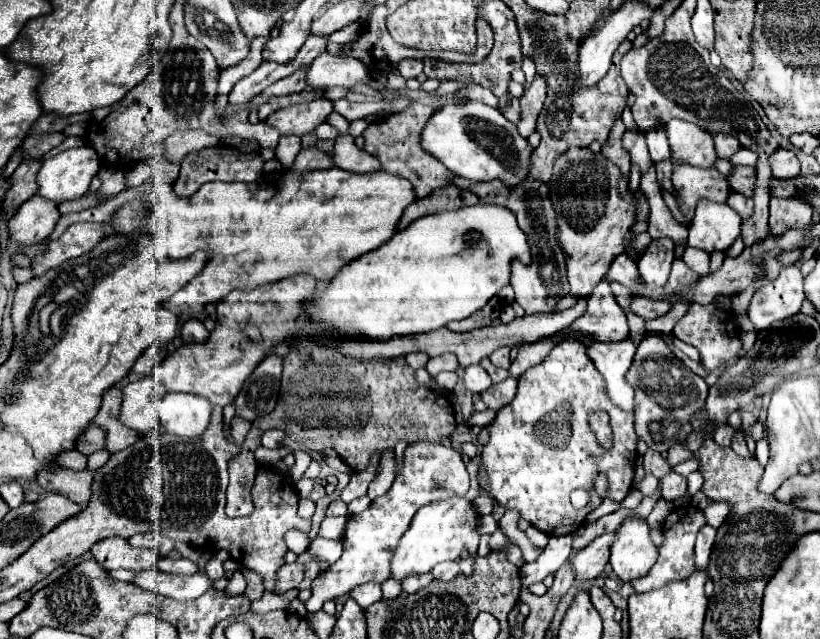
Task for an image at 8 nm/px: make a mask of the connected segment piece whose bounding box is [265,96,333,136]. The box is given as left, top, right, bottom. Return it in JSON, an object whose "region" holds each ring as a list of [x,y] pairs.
{"region":[[[315,98],[305,104],[295,104],[283,110],[273,112],[265,124],[277,128],[281,136],[303,136],[309,134],[315,126],[325,122],[325,118],[333,112],[333,102],[327,98]]]}

